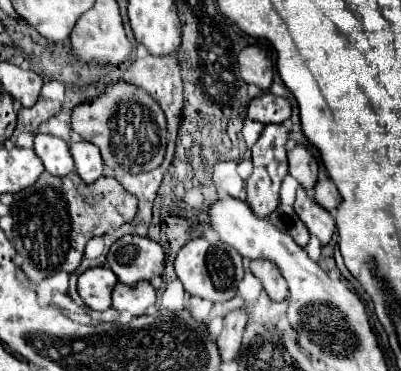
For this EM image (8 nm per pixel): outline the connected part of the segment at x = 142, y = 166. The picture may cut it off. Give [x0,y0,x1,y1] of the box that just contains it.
[72,83,166,173]

